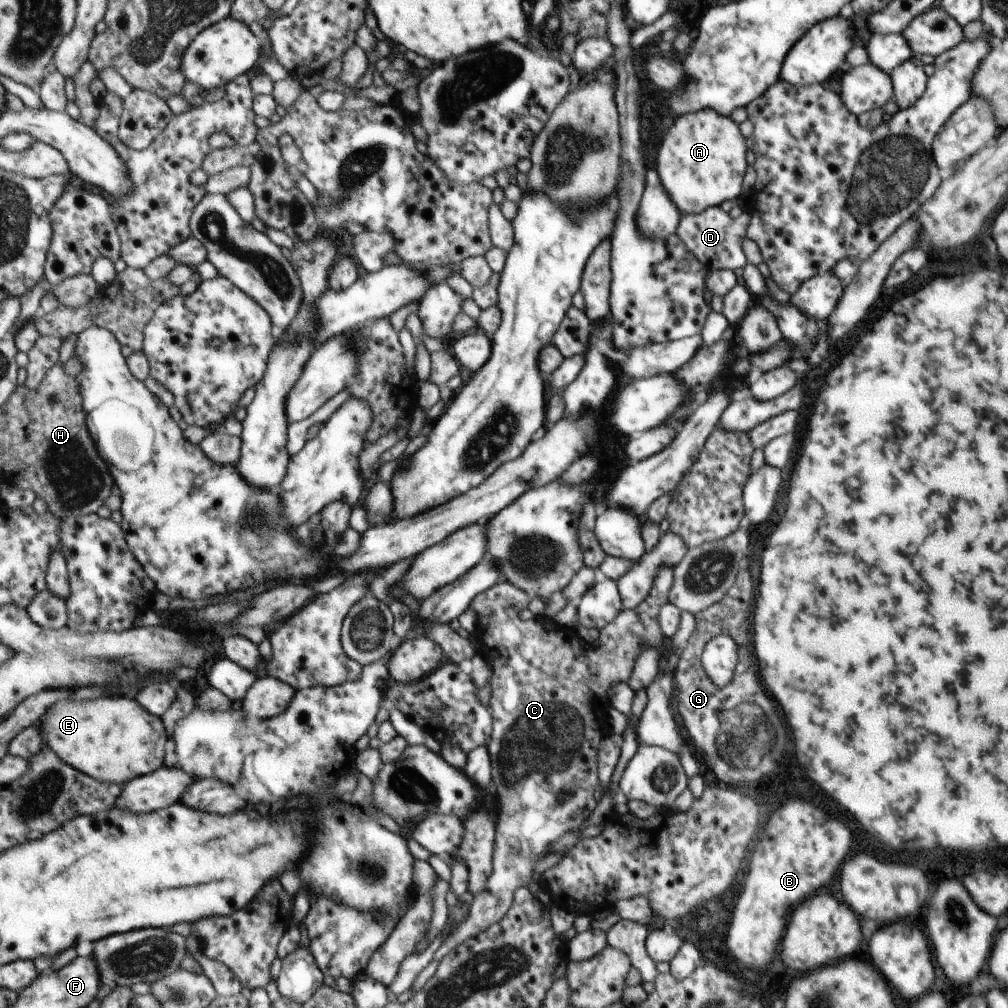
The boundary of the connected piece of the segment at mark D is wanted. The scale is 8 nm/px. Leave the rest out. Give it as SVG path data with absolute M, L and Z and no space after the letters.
M719 206L708 207L706 211L694 214L685 214L679 220L679 228L676 234L683 240L686 248L703 261L709 270L738 270L744 268L747 263L746 255L743 251L742 238L744 238L747 226L751 222L751 214L748 211L738 218L732 218Z

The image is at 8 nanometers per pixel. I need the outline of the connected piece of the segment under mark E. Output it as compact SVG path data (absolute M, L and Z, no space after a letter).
M133 695L99 697L95 700L70 698L64 702L57 702L49 708L41 726L46 743L60 755L60 758L82 772L107 783L126 786L135 778L159 771L166 764L166 744L170 740L166 724L160 716L144 708Z

